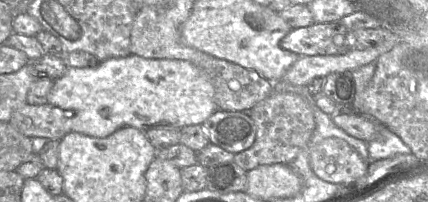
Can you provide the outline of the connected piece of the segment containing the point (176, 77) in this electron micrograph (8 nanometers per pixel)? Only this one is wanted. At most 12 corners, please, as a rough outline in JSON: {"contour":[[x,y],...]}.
{"contour":[[137,55],[68,67],[47,104],[105,138],[202,125],[218,108],[195,65]]}

